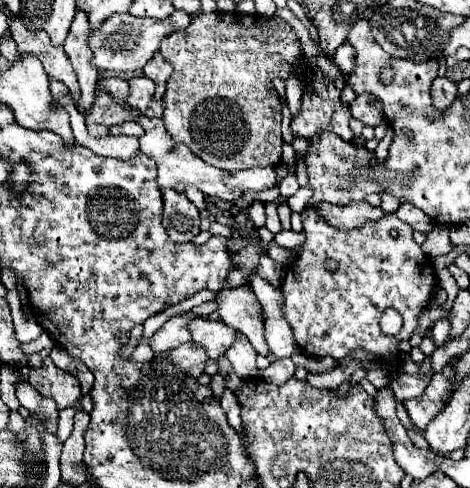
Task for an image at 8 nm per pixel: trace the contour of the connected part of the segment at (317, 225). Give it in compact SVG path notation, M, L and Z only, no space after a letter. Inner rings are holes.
M310 205L309 208L301 214L303 222L303 232L305 232L305 244L303 244L303 252L301 256L291 264L291 268L287 270L285 282L281 284L281 292L285 296L285 304L283 304L283 312L287 322L291 324L293 336L299 344L299 348L309 354L309 356L331 356L337 362L345 360L349 354L353 354L355 350L365 350L371 356L375 356L379 362L385 362L385 358L389 356L391 360L399 358L399 348L397 344L403 338L403 334L397 336L387 336L381 332L379 328L379 316L381 312L391 306L395 310L401 312L403 316L403 328L401 332L407 332L405 336L411 336L413 328L417 326L417 318L423 306L429 304L431 300L431 292L435 288L435 272L429 266L427 258L421 250L421 246L413 240L413 228L405 222L401 222L395 214L385 214L383 218L375 220L375 222L367 222L361 228L337 228L327 224L319 215L317 209ZM397 226L399 236L391 238L391 228ZM325 258L333 258L337 260L337 270L335 272L327 272L323 268Z

